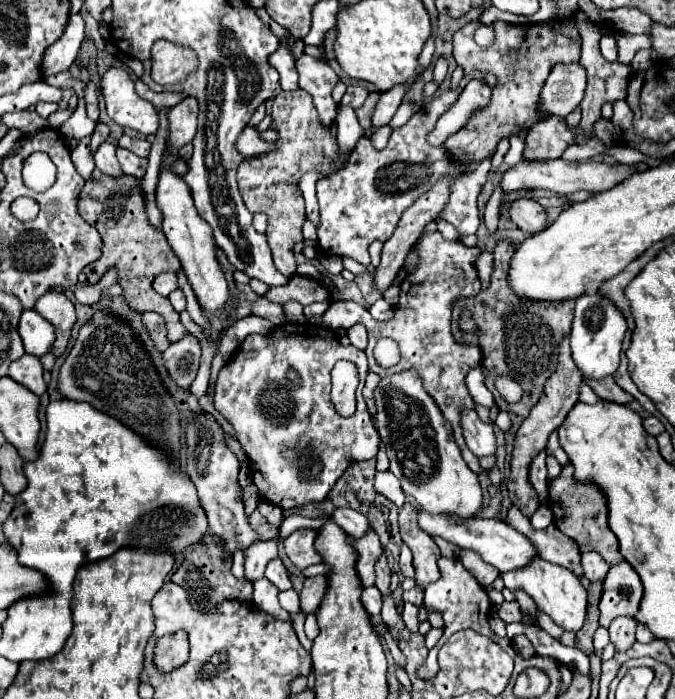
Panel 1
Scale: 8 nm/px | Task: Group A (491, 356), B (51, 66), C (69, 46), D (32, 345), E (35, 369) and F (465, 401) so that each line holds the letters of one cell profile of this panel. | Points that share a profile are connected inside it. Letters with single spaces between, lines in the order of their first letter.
A
B C
D
E
F

